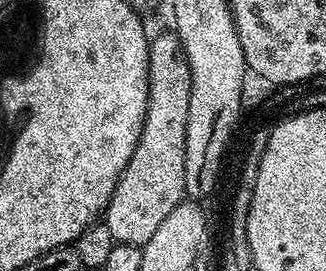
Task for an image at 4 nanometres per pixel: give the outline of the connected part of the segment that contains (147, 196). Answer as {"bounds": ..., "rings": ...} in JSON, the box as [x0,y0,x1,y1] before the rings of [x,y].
{"bounds":[105,32,191,246],"rings":[[[174,32],[150,38],[149,99],[137,147],[119,177],[107,204],[105,224],[121,245],[142,246],[153,239],[157,227],[185,197],[185,123],[189,115],[191,72],[183,45]]]}

